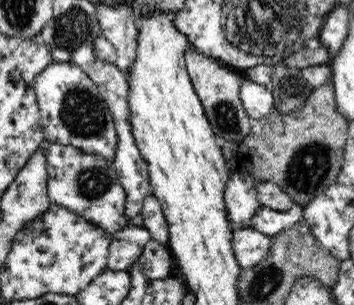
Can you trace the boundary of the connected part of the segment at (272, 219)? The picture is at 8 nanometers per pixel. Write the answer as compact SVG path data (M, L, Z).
M293 203L290 209L286 211L278 211L265 206L260 207L252 221L250 227L263 233L264 235L273 236L281 231L289 231L295 224L302 220L304 206Z

